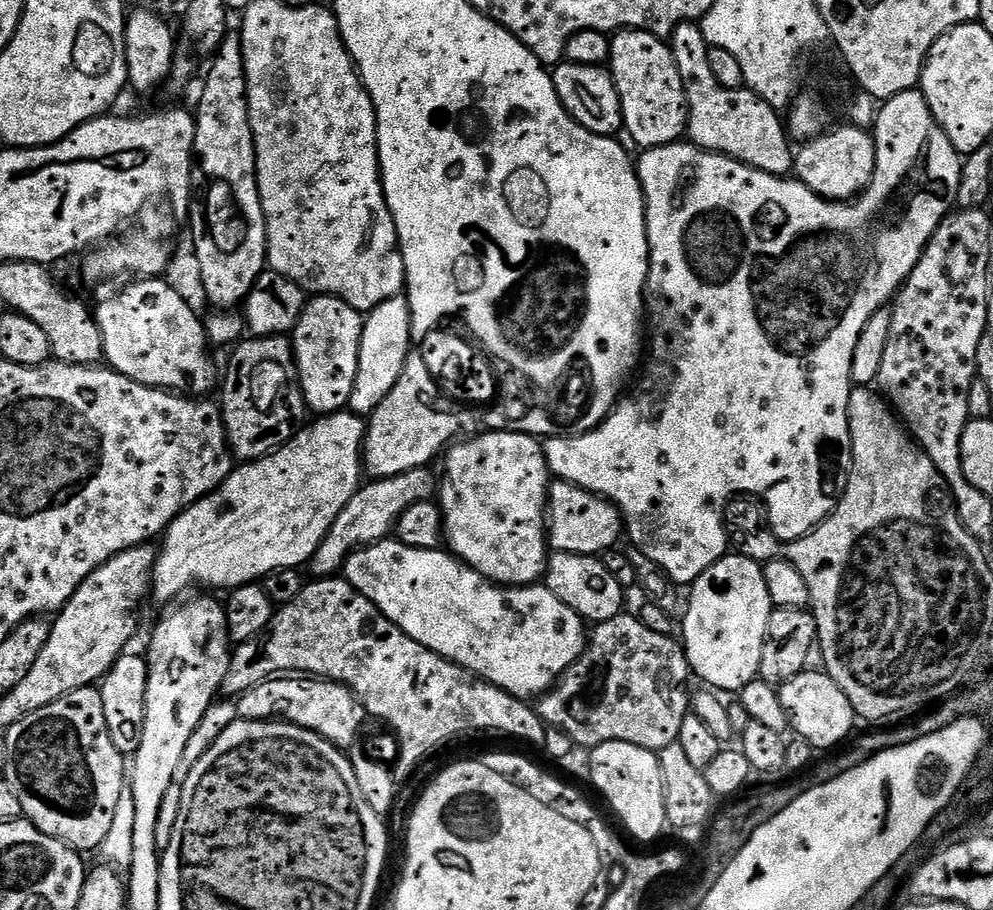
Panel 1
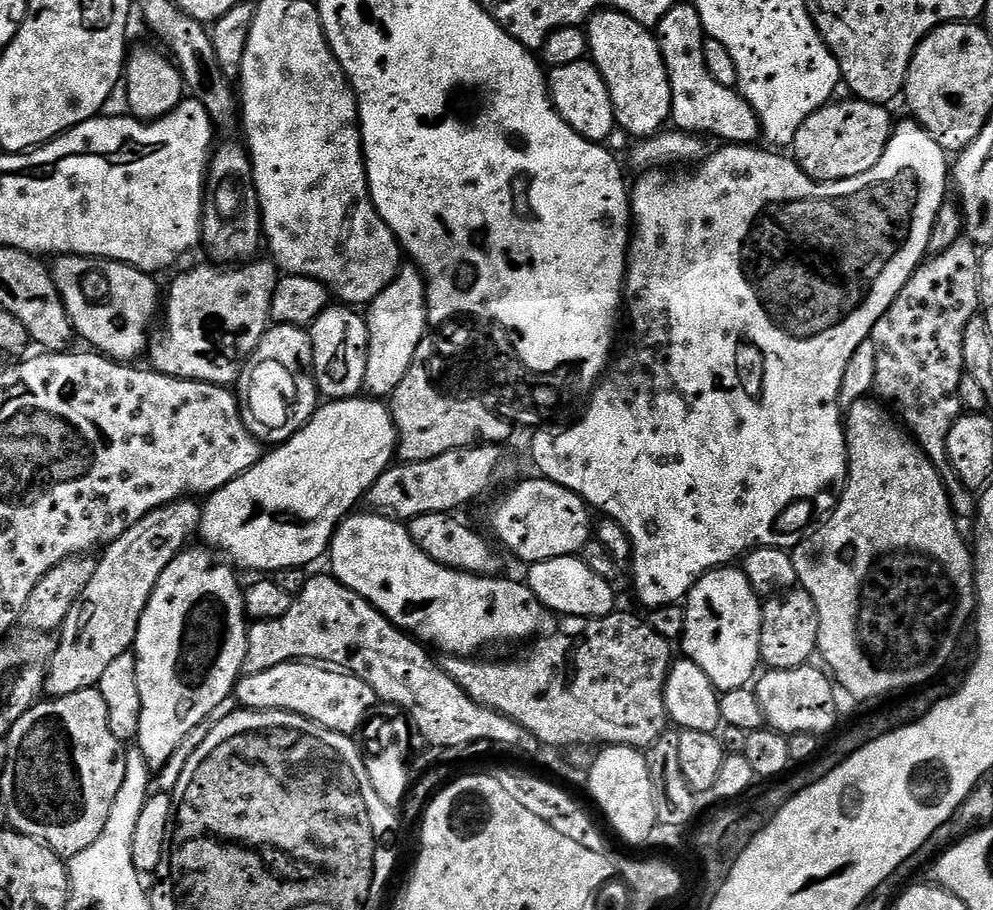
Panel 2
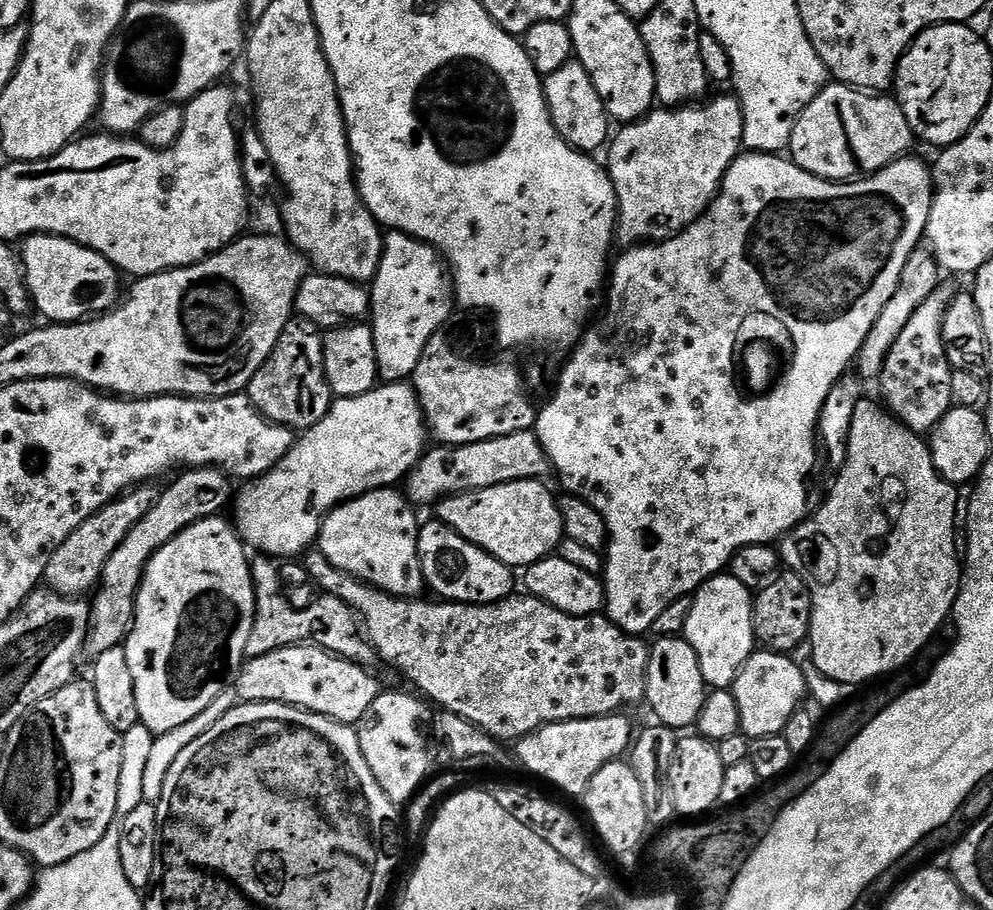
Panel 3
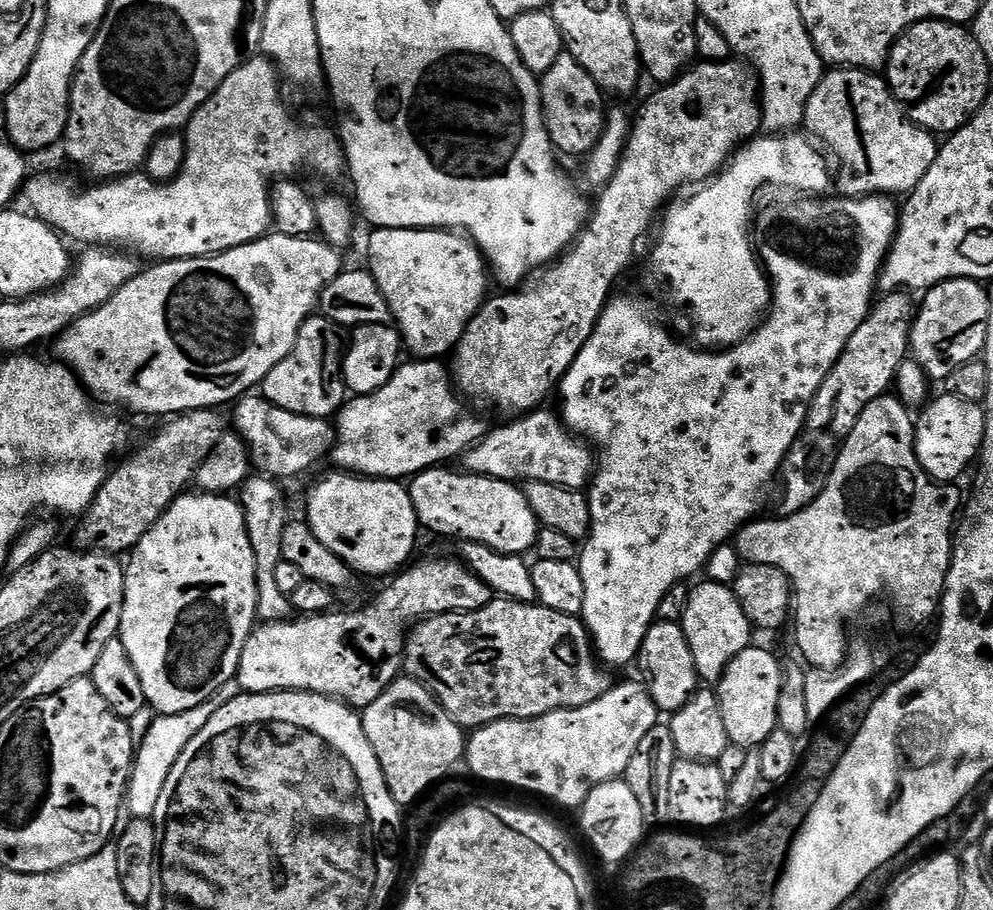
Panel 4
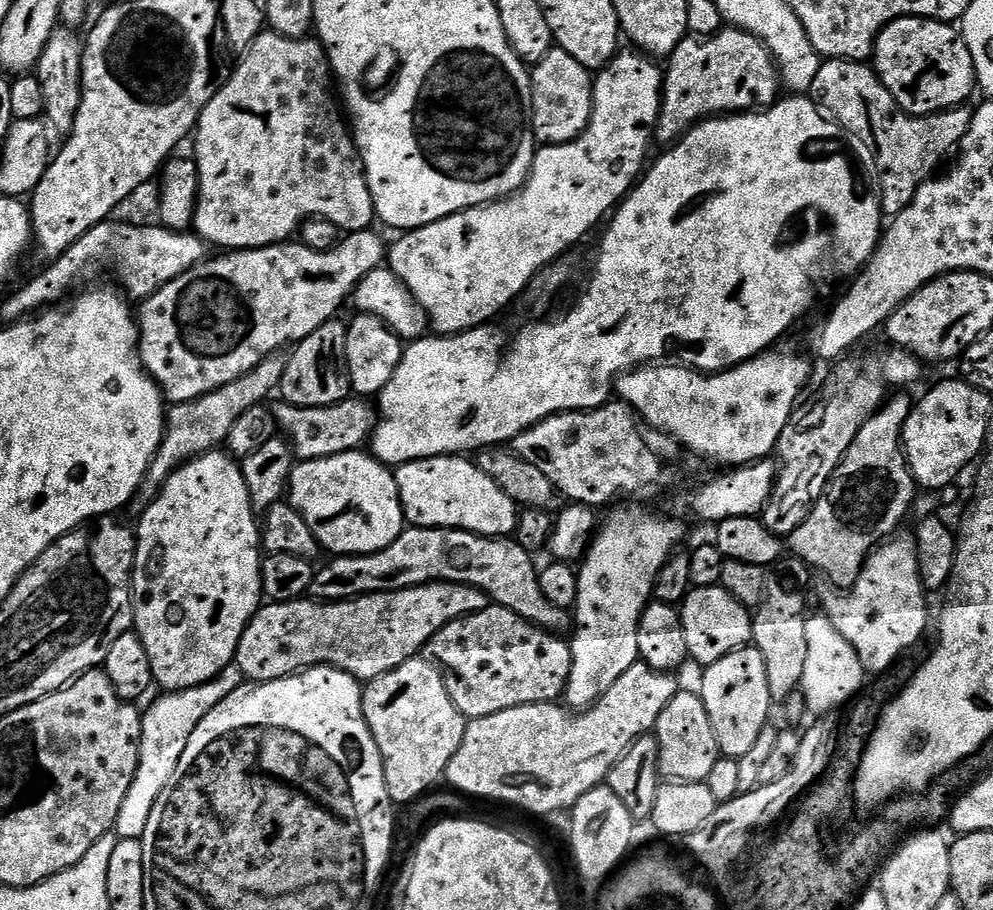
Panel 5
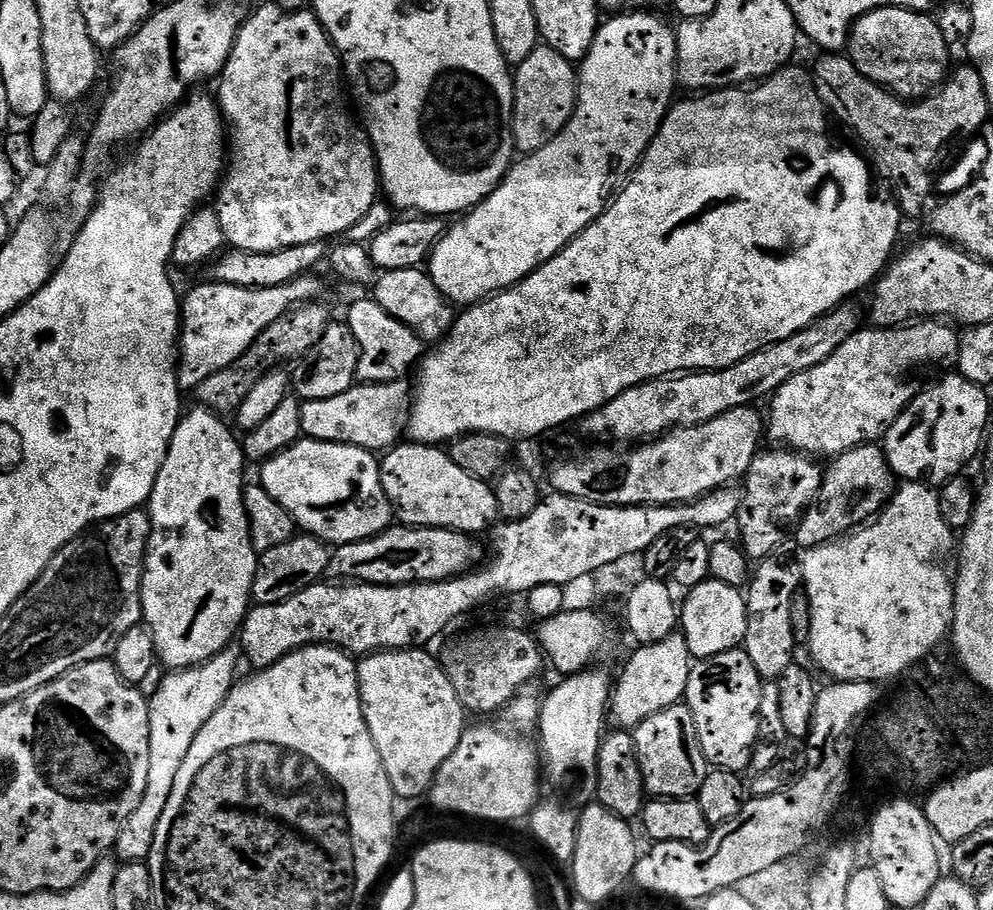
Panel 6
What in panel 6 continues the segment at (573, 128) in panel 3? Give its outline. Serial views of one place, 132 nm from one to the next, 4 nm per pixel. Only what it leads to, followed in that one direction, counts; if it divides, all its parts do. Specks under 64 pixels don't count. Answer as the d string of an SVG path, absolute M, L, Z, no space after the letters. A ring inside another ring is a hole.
M543 42L537 44L534 54L526 57L526 62L515 65L514 79L514 114L512 115L512 133L516 143L516 151L520 154L537 152L546 146L546 142L554 142L558 134L570 122L576 109L576 89L578 87L578 68L573 61L562 58L558 50Z

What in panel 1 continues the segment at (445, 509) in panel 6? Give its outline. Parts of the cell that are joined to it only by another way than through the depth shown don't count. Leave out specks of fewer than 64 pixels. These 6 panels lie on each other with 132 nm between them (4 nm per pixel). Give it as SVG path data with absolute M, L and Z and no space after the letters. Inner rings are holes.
M557 479L548 490L548 511L546 513L546 535L552 552L569 552L583 556L599 557L615 549L625 535L624 517L620 509L610 500L595 496L584 488Z

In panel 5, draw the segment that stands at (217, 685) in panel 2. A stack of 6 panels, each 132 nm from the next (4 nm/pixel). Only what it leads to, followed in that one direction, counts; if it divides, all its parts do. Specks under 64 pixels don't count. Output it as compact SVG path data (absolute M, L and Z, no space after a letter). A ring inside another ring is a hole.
M213 450L195 456L160 487L155 500L147 505L148 508L140 516L140 525L135 525L134 535L137 539L132 569L132 607L134 609L134 631L140 635L146 646L146 654L150 654L150 670L153 681L160 684L165 693L185 692L187 688L202 686L210 682L222 670L226 670L236 658L238 642L252 620L252 615L262 604L260 590L260 565L262 563L262 528L258 523L257 513L252 507L250 490L246 490L246 478L243 467L227 451Z

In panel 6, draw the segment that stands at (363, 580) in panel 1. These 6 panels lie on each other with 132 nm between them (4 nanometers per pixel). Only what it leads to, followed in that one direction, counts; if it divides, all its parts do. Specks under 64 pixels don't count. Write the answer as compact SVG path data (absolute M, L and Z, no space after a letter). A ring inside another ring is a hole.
M301 438L277 456L270 456L259 465L258 483L274 502L286 506L297 525L307 535L317 536L329 546L353 544L385 532L394 524L394 509L382 490L380 460L373 453L349 444L331 444L321 440Z

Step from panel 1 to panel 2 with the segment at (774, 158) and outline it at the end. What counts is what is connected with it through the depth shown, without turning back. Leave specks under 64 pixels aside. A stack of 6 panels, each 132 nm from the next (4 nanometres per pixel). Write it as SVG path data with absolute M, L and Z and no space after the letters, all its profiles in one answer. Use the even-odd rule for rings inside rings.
M676 3L674 10L670 10L670 14L663 16L654 26L654 35L670 78L671 123L679 131L706 138L717 136L720 142L727 142L732 146L755 145L761 139L762 133L754 110L744 101L736 88L718 86L710 70L706 70L704 57L706 33L695 3Z

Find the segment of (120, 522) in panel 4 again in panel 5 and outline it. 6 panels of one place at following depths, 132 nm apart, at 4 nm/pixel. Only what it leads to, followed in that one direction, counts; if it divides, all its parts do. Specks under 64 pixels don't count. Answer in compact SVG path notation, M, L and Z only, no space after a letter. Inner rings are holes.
M283 355L267 356L242 378L234 378L234 382L226 382L226 386L210 394L202 394L181 404L172 404L166 412L164 441L144 475L144 482L140 485L138 493L139 499L144 499L144 502L155 500L160 487L180 469L180 465L187 464L189 460L200 456L203 452L219 449L227 441L230 430L234 430L234 422L238 422L238 418L246 414L246 410L261 407L267 401L264 399L271 392L275 393L279 389L287 365L287 359Z

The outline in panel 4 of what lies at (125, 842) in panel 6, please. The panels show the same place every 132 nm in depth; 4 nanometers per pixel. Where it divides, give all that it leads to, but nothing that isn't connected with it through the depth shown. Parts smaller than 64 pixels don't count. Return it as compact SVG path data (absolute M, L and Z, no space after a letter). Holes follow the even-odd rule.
M236 679L226 682L222 690L218 690L202 706L194 706L194 710L186 710L182 714L169 716L157 715L150 730L138 741L136 759L132 761L132 776L128 779L128 795L126 797L126 812L129 817L138 820L147 820L154 814L154 806L158 806L158 798L162 794L162 786L166 786L166 778L170 778L170 770L174 770L174 762L186 750L190 738L226 706L235 696L241 695L240 684Z

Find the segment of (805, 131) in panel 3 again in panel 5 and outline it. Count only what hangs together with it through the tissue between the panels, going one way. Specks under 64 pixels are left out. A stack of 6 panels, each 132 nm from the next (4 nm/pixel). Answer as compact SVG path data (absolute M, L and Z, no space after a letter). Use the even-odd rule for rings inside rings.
M825 59L818 70L818 78L814 78L814 86L810 93L811 99L831 119L835 120L855 143L861 144L868 151L871 167L880 171L878 175L878 195L880 206L885 217L897 216L914 198L921 184L937 171L936 167L944 160L948 151L955 149L962 142L966 130L970 130L973 109L961 106L934 116L911 116L898 106L898 102L886 90L879 76L867 63L855 60Z

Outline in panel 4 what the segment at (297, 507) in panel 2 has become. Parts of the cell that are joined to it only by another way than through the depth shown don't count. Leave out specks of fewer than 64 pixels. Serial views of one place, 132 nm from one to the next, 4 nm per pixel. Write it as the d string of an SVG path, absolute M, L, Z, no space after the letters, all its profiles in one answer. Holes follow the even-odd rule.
M416 358L411 362L413 364L401 363L390 382L386 382L386 386L382 386L377 392L349 399L340 409L334 424L336 446L330 453L330 460L336 463L333 465L337 469L377 480L403 481L419 472L425 472L427 468L452 462L448 460L454 459L455 456L456 459L463 457L464 453L486 434L483 422L467 408L469 405L458 395L449 369L445 365L443 368L439 359Z

